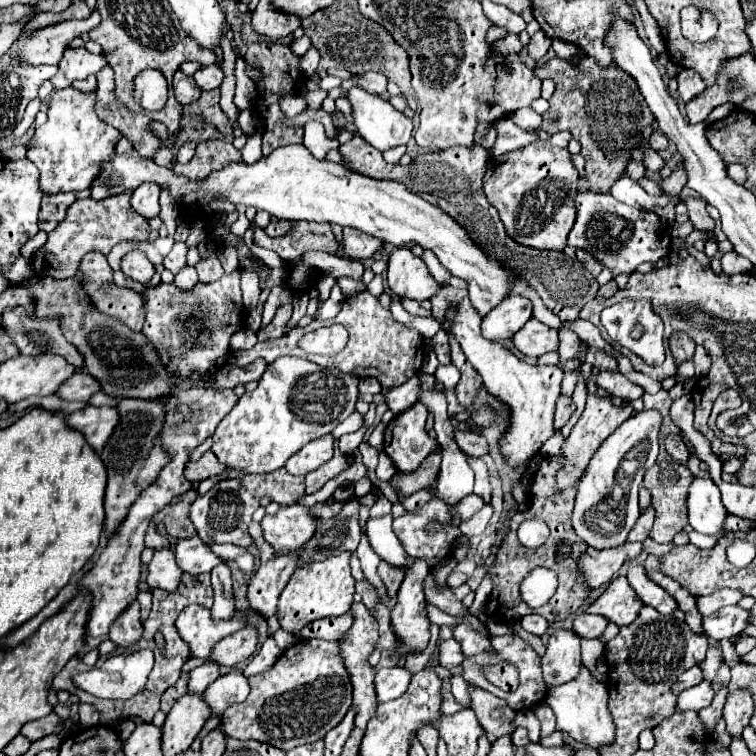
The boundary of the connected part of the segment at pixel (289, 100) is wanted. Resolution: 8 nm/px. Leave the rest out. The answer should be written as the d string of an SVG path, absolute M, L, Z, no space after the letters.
M293 94L293 96L283 96L281 100L281 112L287 118L295 118L299 116L303 110L307 110L307 102L301 94Z

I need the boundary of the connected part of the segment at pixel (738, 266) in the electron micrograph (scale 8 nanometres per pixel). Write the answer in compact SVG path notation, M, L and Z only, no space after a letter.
M734 250L725 253L720 263L722 271L729 276L740 273L750 273L753 269L750 260L737 254Z

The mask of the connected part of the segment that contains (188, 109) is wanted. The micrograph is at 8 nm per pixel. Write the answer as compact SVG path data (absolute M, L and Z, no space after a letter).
M219 88L209 90L209 92L201 92L199 100L183 106L183 116L199 118L207 124L213 124L223 136L232 135L233 127L227 118L227 114L219 106L219 98L221 98Z

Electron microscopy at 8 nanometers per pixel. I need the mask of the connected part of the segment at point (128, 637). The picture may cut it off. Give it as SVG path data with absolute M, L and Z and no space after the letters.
M133 602L119 620L113 622L113 628L109 632L109 640L119 648L133 648L143 634L143 624L139 618L139 604Z

